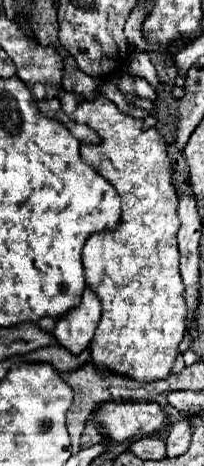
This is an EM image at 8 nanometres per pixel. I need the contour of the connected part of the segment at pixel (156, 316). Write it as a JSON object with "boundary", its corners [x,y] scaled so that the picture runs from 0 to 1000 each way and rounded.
{"boundary":[[[299,195],[299,225],[338,255],[436,268],[466,277],[466,285],[485,285],[485,294],[505,294],[495,311],[397,311],[397,337],[564,401],[603,448],[593,483],[574,496],[475,500],[407,530],[417,612],[485,637],[505,659],[495,689],[446,736],[446,775],[495,800],[574,800],[672,818],[819,813],[858,783],[858,766],[877,762],[877,736],[917,710],[917,650],[877,590],[868,539],[868,410],[848,401],[848,367],[828,358],[838,350],[819,311],[760,273],[701,281],[701,260],[603,247],[574,225],[515,212],[505,200],[485,200],[466,217],[407,217],[377,204]]]}

